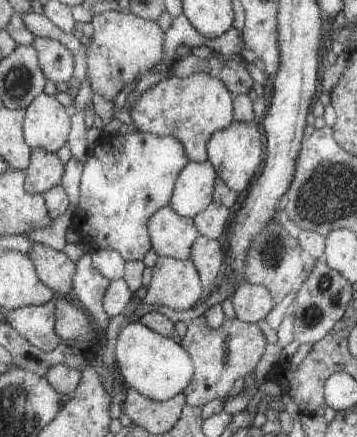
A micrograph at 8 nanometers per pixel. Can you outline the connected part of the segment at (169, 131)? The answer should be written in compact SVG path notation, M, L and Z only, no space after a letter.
M195 73L185 78L173 75L145 90L128 108L137 131L177 138L184 144L190 160L205 162L209 138L233 122L231 93L226 83L207 73Z

